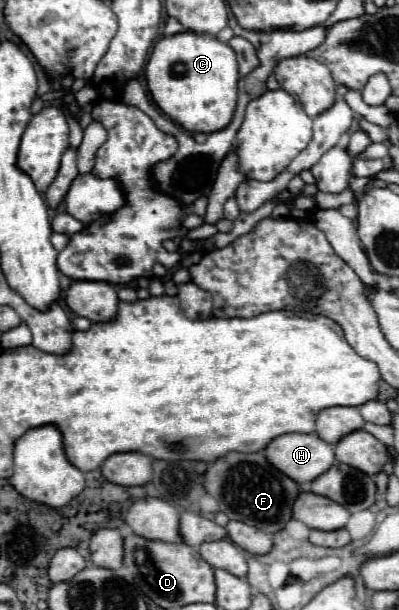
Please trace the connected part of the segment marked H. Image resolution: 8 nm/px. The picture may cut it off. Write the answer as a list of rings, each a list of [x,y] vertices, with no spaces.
[[[315,433],[281,435],[267,445],[265,455],[297,483],[309,483],[335,465],[335,447],[321,441]]]

